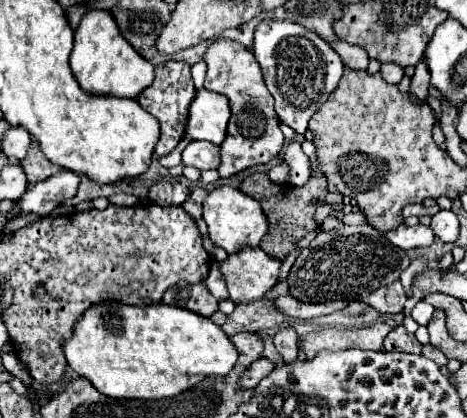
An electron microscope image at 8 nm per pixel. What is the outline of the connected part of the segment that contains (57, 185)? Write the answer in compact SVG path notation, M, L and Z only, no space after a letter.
M59 171L57 175L51 175L49 179L31 185L25 195L17 201L21 207L21 215L37 213L47 215L55 207L67 203L79 187L79 177L71 171Z

